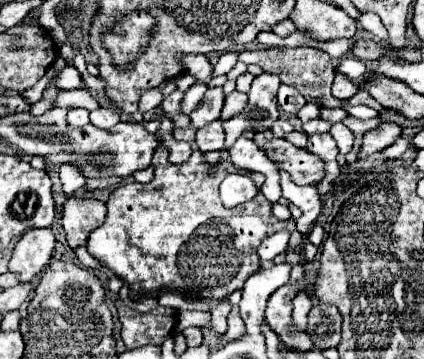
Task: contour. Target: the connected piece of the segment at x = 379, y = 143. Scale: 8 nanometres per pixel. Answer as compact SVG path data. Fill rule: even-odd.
M382 122L378 128L370 130L364 134L364 142L362 142L362 150L360 150L360 158L362 156L370 156L374 152L382 152L384 148L388 148L390 144L396 142L396 138L402 136L402 128L396 122Z

